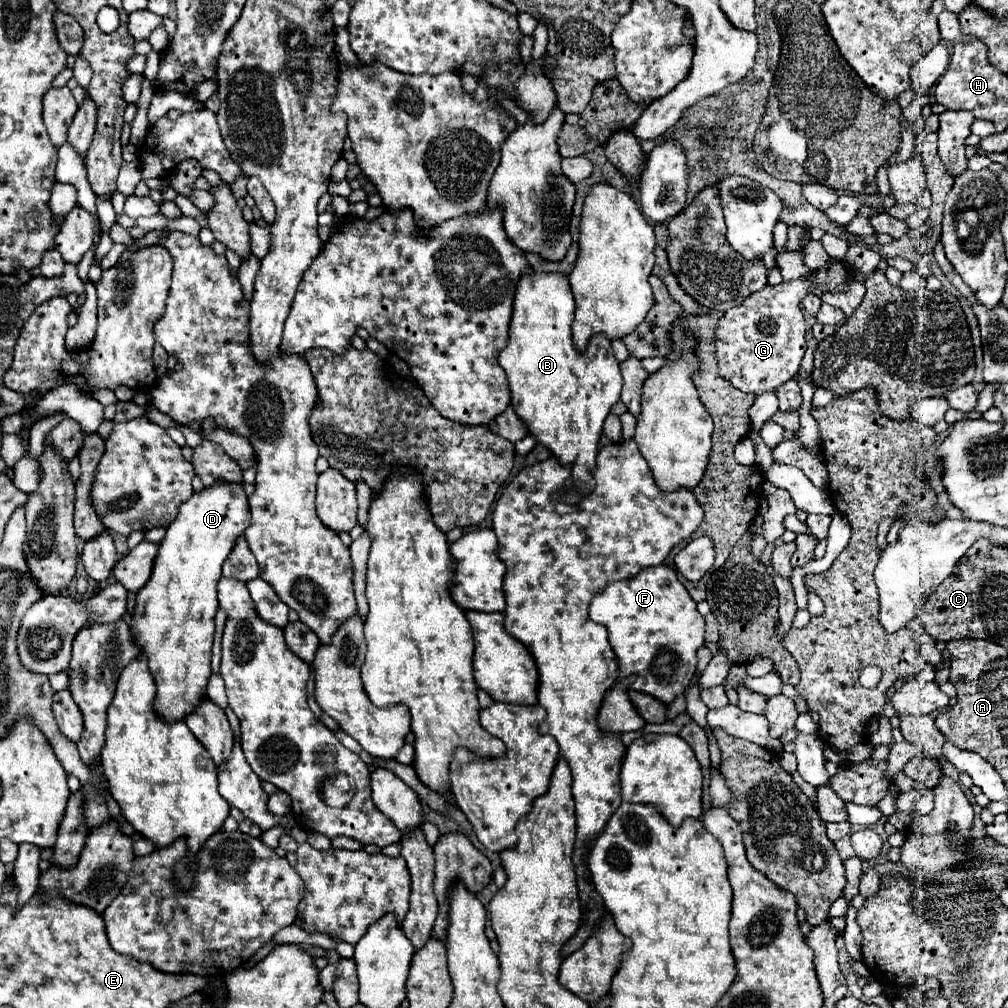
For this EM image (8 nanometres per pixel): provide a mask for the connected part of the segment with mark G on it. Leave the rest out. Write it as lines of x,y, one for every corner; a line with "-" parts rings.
830,258
812,280
790,280
778,286
766,286
750,294
740,306
730,308
716,328
716,360
720,376
742,392
762,394
776,390
780,384
796,376
800,360
806,352
805,317
800,302
806,294
820,288
822,292
842,292
852,282
854,270
846,260

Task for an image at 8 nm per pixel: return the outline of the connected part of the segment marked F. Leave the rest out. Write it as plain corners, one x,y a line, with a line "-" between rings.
666,564
650,566
638,572
634,578
616,580
606,584
590,604
590,618
608,628
608,640
618,656
620,681
630,675
636,676
630,690
656,696
660,702
670,704
680,692
684,692
696,672
696,652
704,646
704,616
696,610
696,602
678,580
678,572

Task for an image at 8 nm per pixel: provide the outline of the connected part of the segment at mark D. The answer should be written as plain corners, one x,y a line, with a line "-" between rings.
212,484
200,492
194,492
190,500
182,502
178,508
178,516
166,528
164,540
158,544
158,554
154,558
154,568
148,584
136,594
134,608
134,624
132,634
134,642
146,652
148,668
158,686
154,708
166,720
182,720
186,714
194,710
194,704
206,694
206,684
210,678
210,654
214,640
214,616
218,610
218,594
216,586
222,578
222,564
232,552
238,536
250,524
248,512
248,496
244,492
244,484

